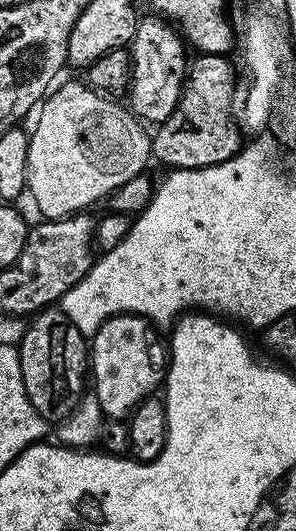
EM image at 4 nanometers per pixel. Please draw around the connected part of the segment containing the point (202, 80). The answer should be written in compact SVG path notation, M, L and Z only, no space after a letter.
M226 55L197 56L198 60L189 64L186 81L182 85L182 96L172 113L162 123L157 124L152 135L152 155L155 160L166 166L166 169L191 171L201 167L220 165L237 155L244 146L244 138L234 124L234 67L229 63Z

